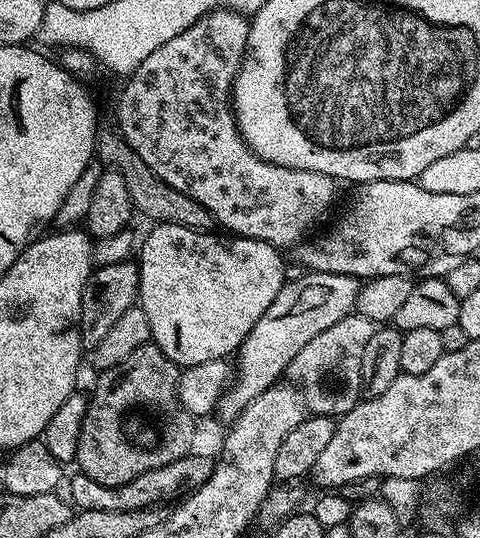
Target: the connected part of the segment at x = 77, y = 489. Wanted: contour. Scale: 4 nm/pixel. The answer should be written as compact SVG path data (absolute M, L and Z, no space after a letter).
M190 454L175 462L167 462L167 466L159 466L155 470L147 470L147 474L139 474L139 478L131 478L131 482L123 482L123 486L103 486L84 474L68 477L68 499L77 510L143 510L164 505L164 500L176 501L190 492L194 492L207 478L211 478L214 461L205 456Z

